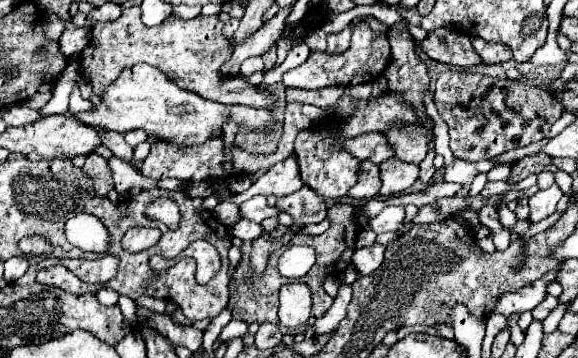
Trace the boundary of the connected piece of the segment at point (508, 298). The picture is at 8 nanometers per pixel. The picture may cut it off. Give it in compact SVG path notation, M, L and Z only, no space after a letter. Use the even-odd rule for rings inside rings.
M560 267L548 271L548 273L542 275L536 283L532 283L532 285L520 289L520 291L516 291L516 293L502 295L492 313L502 313L504 317L510 317L512 313L532 311L532 309L546 297L546 287L548 287L548 283L558 281L558 273L560 273Z

